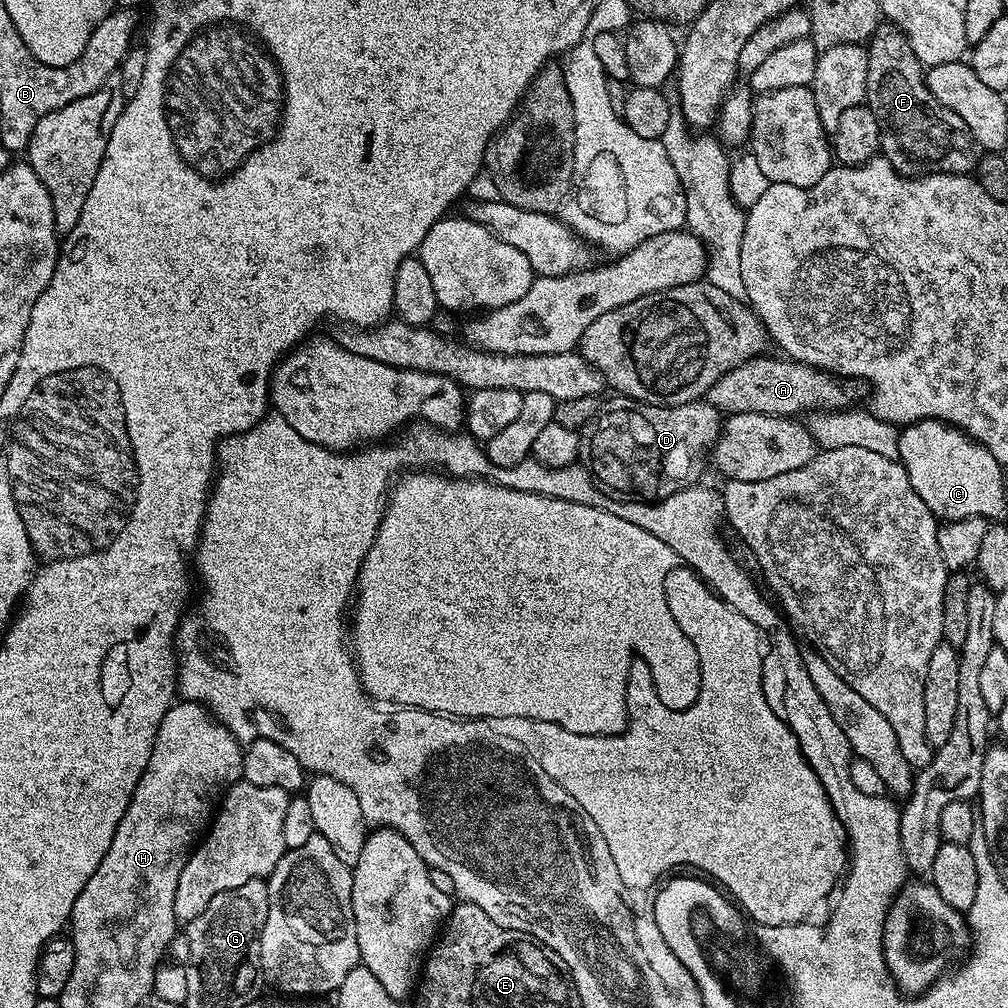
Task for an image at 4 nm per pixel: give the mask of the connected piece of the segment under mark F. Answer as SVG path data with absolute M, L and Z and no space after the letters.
M881 22L876 26L876 33L866 44L868 50L868 69L866 70L867 107L871 108L880 127L880 152L894 166L896 172L904 176L928 176L932 172L958 172L968 174L974 168L974 141L968 128L946 106L942 106L930 94L926 69L920 59L910 50L910 42L894 25Z

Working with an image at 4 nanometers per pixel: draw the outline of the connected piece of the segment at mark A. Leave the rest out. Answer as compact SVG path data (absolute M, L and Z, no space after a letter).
M761 354L755 360L747 360L739 364L734 370L722 374L708 390L707 403L721 412L721 414L746 414L757 412L767 416L786 416L789 418L799 417L799 412L815 414L821 410L826 412L839 412L847 409L848 404L855 398L856 392L852 388L844 388L845 381L832 375L831 372L823 372L821 368L811 368L791 358L779 358L770 360L766 354Z

